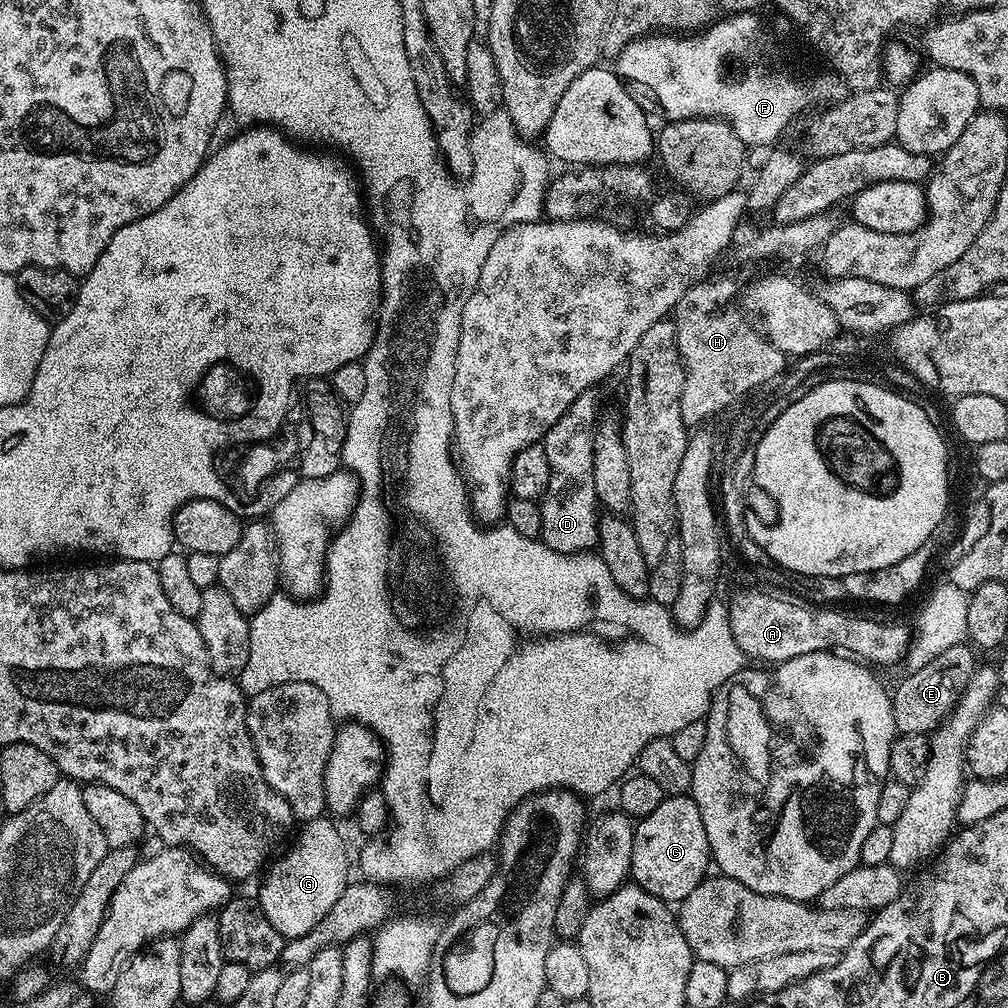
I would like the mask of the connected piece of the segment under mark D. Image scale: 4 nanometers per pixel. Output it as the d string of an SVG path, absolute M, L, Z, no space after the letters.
M584 416L562 418L544 435L546 459L550 461L550 482L538 503L542 510L542 530L539 539L550 550L562 554L588 552L597 547L594 525L602 512L594 490L594 442L588 444L588 420Z

